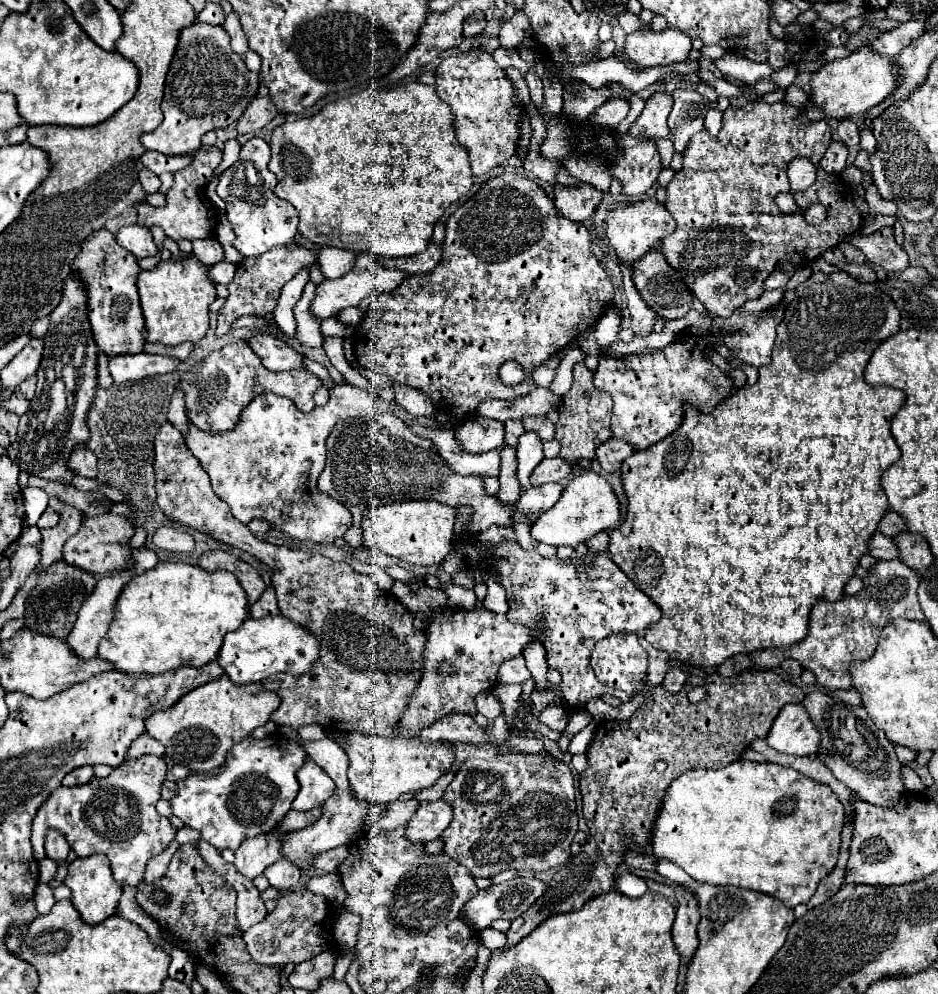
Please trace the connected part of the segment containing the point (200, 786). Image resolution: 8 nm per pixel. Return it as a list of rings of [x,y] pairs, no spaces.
[[[274,734],[262,740],[254,740],[248,736],[246,740],[230,748],[224,762],[226,768],[220,774],[192,774],[186,780],[178,780],[178,794],[172,798],[172,810],[178,818],[184,820],[186,826],[200,830],[204,840],[218,852],[222,852],[224,848],[236,850],[242,840],[272,830],[288,814],[288,810],[292,808],[292,800],[298,794],[296,770],[304,764],[304,758],[306,752],[300,748],[300,744],[294,744],[292,738],[286,738],[282,734]]]

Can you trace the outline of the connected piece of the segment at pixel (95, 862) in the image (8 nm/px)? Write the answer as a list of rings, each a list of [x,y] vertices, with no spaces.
[[[92,854],[88,858],[76,858],[68,864],[68,876],[64,884],[72,890],[72,904],[86,924],[98,924],[116,914],[116,906],[122,896],[122,886],[114,880],[106,856]]]

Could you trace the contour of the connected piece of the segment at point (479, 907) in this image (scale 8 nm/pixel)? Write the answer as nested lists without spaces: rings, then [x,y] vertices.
[[[512,878],[510,882],[490,886],[464,904],[462,920],[478,932],[488,928],[494,920],[514,920],[526,912],[544,890],[546,884],[536,878]]]

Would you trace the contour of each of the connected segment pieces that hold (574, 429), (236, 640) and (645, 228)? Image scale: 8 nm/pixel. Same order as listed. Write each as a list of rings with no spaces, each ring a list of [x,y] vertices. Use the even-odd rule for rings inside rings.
[[[584,362],[574,364],[574,382],[572,388],[562,396],[558,406],[558,422],[556,422],[556,440],[560,442],[562,450],[560,456],[576,466],[578,458],[592,460],[596,456],[596,448],[612,438],[610,430],[610,414],[612,414],[612,398],[606,392],[600,392],[594,386],[594,374],[586,368]]]
[[[264,616],[260,620],[246,618],[238,632],[225,635],[218,662],[222,664],[228,678],[236,684],[260,682],[278,672],[290,674],[306,674],[312,664],[320,658],[320,640],[310,634],[308,628],[292,622],[286,616]]]
[[[646,198],[632,206],[618,206],[606,218],[606,238],[614,246],[618,260],[628,262],[630,266],[634,260],[642,258],[658,240],[672,234],[674,228],[676,228],[674,218],[666,210],[666,206],[660,204],[656,198]]]

